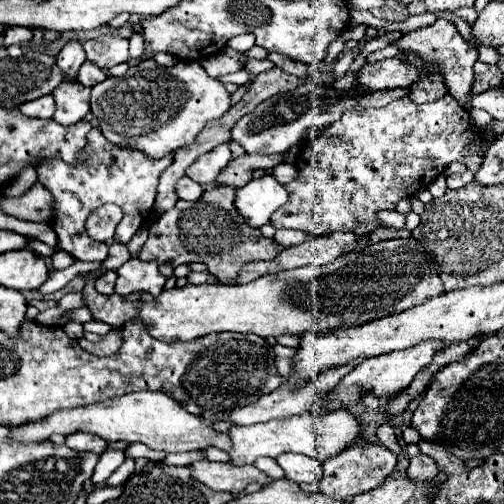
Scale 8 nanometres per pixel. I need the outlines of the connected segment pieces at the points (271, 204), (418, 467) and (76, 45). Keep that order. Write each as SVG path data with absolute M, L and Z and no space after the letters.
M272 175L252 179L246 187L236 191L236 211L246 219L250 227L260 229L268 223L270 215L288 201L288 191Z
M416 455L410 459L410 467L406 469L408 479L416 479L418 483L428 483L438 475L436 463L428 455Z
M80 41L66 43L66 47L56 57L56 65L60 67L60 71L64 71L64 81L76 81L82 63L84 63L84 51Z

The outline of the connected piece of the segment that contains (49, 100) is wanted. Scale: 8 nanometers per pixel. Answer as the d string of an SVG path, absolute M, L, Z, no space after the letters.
M44 95L40 99L28 101L20 107L20 111L28 117L38 117L38 119L50 119L54 113L54 97L52 95Z

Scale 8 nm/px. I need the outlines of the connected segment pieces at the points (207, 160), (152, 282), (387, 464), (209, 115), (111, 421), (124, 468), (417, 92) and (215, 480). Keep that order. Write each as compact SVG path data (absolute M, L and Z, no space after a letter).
M218 145L212 151L200 155L200 159L196 159L192 167L188 167L186 177L200 185L214 185L218 173L228 165L228 161L230 161L228 145Z
M130 259L118 269L116 293L130 295L130 293L146 291L152 297L156 297L164 289L164 283L166 277L158 271L158 265L154 261L144 263L140 259Z
M362 439L360 443L354 443L352 447L348 447L348 451L342 451L340 455L324 461L324 479L318 485L324 495L346 501L354 495L360 495L360 493L380 487L380 483L384 483L386 477L392 473L396 461L398 459L390 449Z
M146 59L130 67L122 77L108 77L94 85L90 97L90 111L98 119L102 135L118 147L142 151L152 159L190 145L208 121L222 117L228 109L228 91L198 61L162 67L154 59Z
M138 391L128 393L124 397L100 401L92 407L76 407L72 411L56 411L56 415L48 415L48 419L36 419L36 423L24 423L16 427L8 437L22 443L38 443L50 439L50 435L60 433L64 437L72 435L72 431L88 431L92 435L104 437L110 441L126 441L126 443L144 443L150 449L176 453L176 451L196 451L204 447L218 447L228 451L232 447L230 437L226 433L214 433L204 421L192 413L188 413L180 403L176 403L166 393L158 391Z
M128 457L112 475L110 475L110 479L108 479L108 483L106 485L120 485L122 481L126 481L130 475L132 475L132 471L134 471L134 459L132 457Z
M432 73L432 75L424 75L416 83L412 83L408 97L414 103L428 103L428 101L436 101L436 99L444 97L446 93L448 93L448 87L444 85L442 77L438 73Z
M196 461L188 465L192 469L192 479L204 483L212 491L226 491L238 495L246 489L248 483L270 483L268 477L256 469L254 465L236 467L230 463L212 463L212 461Z

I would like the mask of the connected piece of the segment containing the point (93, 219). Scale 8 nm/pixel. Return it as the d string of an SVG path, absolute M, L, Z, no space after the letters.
M102 205L86 219L86 231L94 241L108 241L114 237L114 229L122 219L122 211L116 205Z

